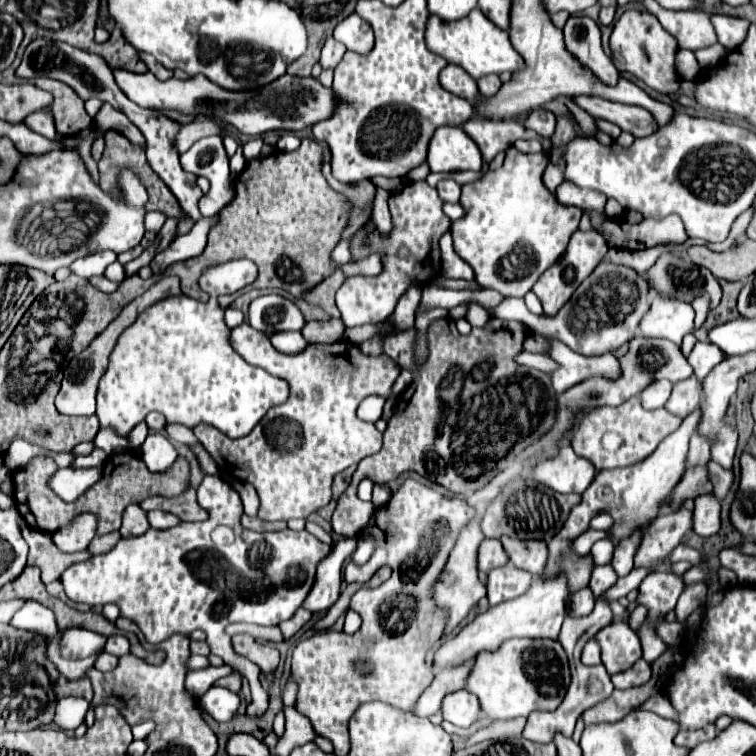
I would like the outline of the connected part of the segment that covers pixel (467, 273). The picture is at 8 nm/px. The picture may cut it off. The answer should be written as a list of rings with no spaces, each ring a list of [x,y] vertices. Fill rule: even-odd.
[[[446,232],[440,238],[440,250],[442,250],[442,274],[446,278],[460,278],[460,280],[474,280],[474,272],[472,268],[456,256],[454,248],[452,248],[452,236],[450,232]]]

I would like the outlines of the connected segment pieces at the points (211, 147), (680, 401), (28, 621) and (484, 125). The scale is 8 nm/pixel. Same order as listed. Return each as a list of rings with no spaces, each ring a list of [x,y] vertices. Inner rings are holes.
[[[220,136],[200,138],[190,150],[186,150],[180,156],[180,164],[186,172],[192,172],[196,176],[206,176],[212,184],[210,192],[200,200],[202,216],[212,216],[234,198],[228,156]],[[220,200],[226,202],[220,204]]]
[[[690,376],[690,378],[674,384],[672,394],[670,394],[670,400],[664,404],[664,408],[670,414],[678,416],[678,418],[686,418],[692,410],[698,408],[700,388],[702,388],[702,384],[698,382],[696,376]]]
[[[26,602],[12,618],[10,622],[16,628],[24,628],[30,632],[36,632],[44,638],[54,638],[58,634],[58,626],[56,626],[56,618],[54,612],[46,606],[40,606],[36,602]]]
[[[470,118],[466,124],[462,124],[462,128],[478,144],[486,162],[492,162],[498,152],[504,152],[506,148],[510,148],[518,138],[540,140],[540,144],[546,152],[550,152],[550,148],[554,148],[552,140],[546,140],[546,138],[538,136],[536,132],[530,132],[516,120],[496,122],[496,120],[486,120],[486,118]]]

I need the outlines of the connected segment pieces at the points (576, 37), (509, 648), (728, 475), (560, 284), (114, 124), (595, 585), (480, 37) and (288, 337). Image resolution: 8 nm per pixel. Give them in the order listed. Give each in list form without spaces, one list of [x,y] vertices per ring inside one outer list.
[[[570,16],[566,22],[566,48],[602,82],[616,84],[618,70],[602,50],[600,26],[588,16]]]
[[[512,638],[494,652],[480,652],[466,680],[466,690],[480,700],[480,714],[494,720],[528,716],[534,710],[554,710],[570,686],[570,668],[558,640]]]
[[[710,460],[708,462],[708,476],[710,476],[712,488],[714,488],[714,496],[724,498],[732,486],[732,480],[734,480],[732,470],[726,470],[720,464],[714,464],[714,460]]]
[[[576,230],[576,232],[572,234],[566,252],[558,258],[558,262],[556,262],[554,266],[550,266],[550,268],[538,278],[538,282],[536,282],[534,288],[532,288],[534,294],[540,298],[542,308],[544,308],[544,312],[546,312],[548,316],[556,314],[556,312],[562,308],[562,304],[570,298],[570,294],[578,288],[578,284],[580,284],[586,276],[590,276],[590,272],[602,262],[602,258],[604,258],[606,252],[608,252],[608,244],[604,242],[604,238],[602,238],[596,230],[588,230],[588,232]]]
[[[102,104],[102,108],[100,108],[98,116],[94,118],[94,122],[96,122],[96,126],[100,126],[104,130],[110,130],[112,128],[116,132],[122,132],[134,144],[144,144],[142,132],[122,112],[114,110],[110,104]]]
[[[610,564],[604,566],[594,566],[592,578],[590,578],[590,588],[594,592],[594,596],[600,596],[606,588],[610,588],[616,582],[616,572],[614,568],[610,568]]]
[[[478,8],[464,16],[462,20],[452,20],[450,24],[438,20],[438,16],[428,16],[426,24],[426,46],[430,52],[444,56],[450,64],[462,66],[474,80],[486,74],[502,74],[502,72],[516,72],[522,68],[524,60],[514,50],[508,32],[492,24]]]
[[[272,332],[268,338],[270,338],[272,346],[274,346],[276,350],[284,352],[284,354],[296,354],[296,352],[304,350],[306,344],[308,344],[308,342],[302,338],[300,332],[276,332],[276,334]]]

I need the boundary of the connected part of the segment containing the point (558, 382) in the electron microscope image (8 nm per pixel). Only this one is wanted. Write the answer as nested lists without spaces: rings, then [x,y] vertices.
[[[550,340],[548,356],[552,356],[560,364],[560,368],[550,374],[556,394],[562,394],[568,388],[572,388],[578,382],[584,382],[588,378],[602,376],[602,378],[616,380],[622,374],[620,364],[612,354],[582,356],[582,354],[566,348],[566,344],[562,344],[560,340]]]

